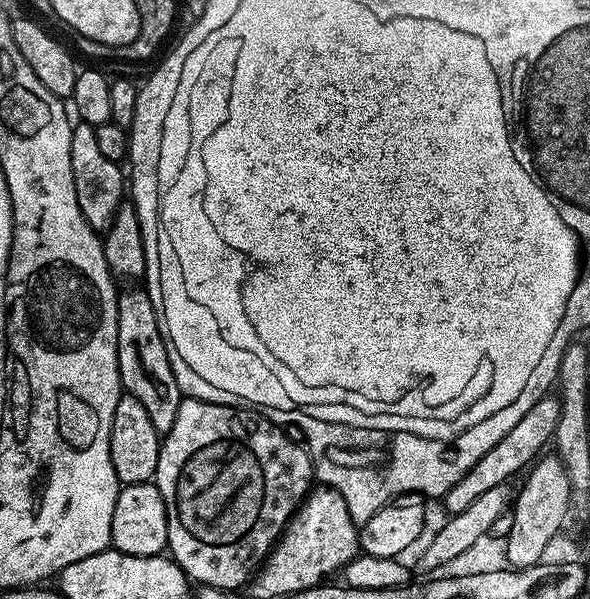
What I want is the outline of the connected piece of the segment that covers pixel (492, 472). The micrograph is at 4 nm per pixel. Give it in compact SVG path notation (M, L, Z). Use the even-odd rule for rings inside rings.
M548 393L539 399L537 405L533 405L533 409L529 409L529 413L525 413L525 417L521 417L521 421L517 421L517 425L509 429L509 433L505 433L505 437L501 437L501 441L497 441L489 453L485 453L485 457L481 457L481 461L477 461L477 465L473 465L473 469L469 469L469 473L465 473L465 477L461 477L461 481L457 481L457 485L453 485L453 489L442 496L441 503L447 510L446 514L465 513L465 509L469 509L477 497L489 493L489 489L497 485L511 481L518 471L526 472L544 454L543 446L546 443L548 446L554 440L560 417L561 405L554 394Z

